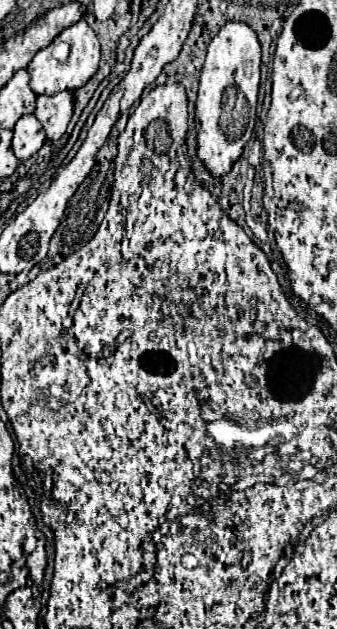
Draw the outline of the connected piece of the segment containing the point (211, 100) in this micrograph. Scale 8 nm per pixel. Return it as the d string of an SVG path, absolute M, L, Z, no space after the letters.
M227 22L207 46L195 102L197 158L215 176L225 176L241 156L255 126L261 46L257 34L243 22Z

